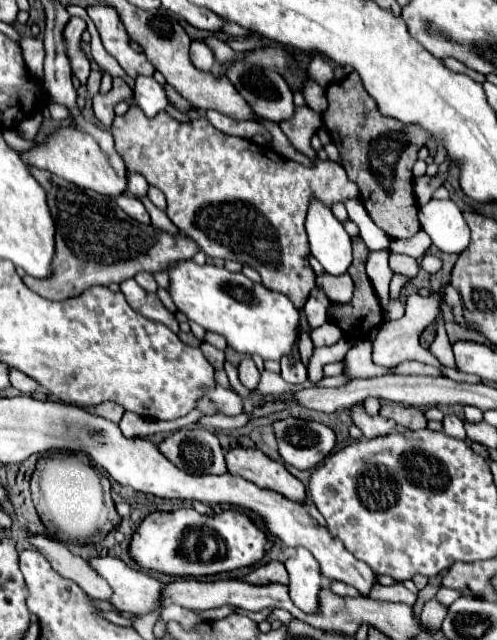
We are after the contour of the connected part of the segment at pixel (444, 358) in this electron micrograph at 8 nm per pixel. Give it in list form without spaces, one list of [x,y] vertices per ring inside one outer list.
[[[440,314],[436,319],[437,324],[437,332],[436,338],[432,340],[432,344],[430,344],[430,352],[440,360],[440,364],[444,364],[444,366],[448,366],[448,368],[454,368],[454,370],[458,370],[458,366],[456,366],[456,360],[454,360],[454,354],[452,354],[452,344],[450,344],[450,340],[448,340],[448,334],[446,334],[445,330],[445,320],[444,316]]]

